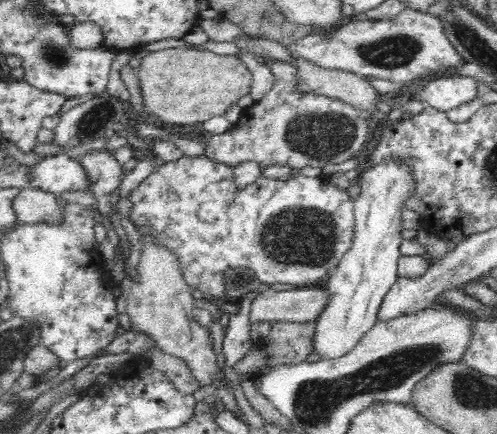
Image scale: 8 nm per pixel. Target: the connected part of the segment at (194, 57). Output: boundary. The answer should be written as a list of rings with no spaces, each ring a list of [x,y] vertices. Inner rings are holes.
[[[166,48],[156,51],[144,52],[141,64],[138,67],[138,77],[142,83],[142,97],[146,112],[156,121],[169,122],[176,125],[196,125],[203,123],[214,116],[224,116],[232,106],[240,102],[240,98],[251,94],[252,71],[248,65],[238,57],[218,55],[208,49],[195,48]]]

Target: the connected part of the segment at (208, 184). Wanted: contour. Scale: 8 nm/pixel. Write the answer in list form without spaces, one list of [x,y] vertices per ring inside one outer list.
[[[184,155],[174,162],[166,162],[157,166],[155,171],[150,176],[147,176],[144,182],[132,192],[132,205],[134,205],[134,212],[132,212],[130,220],[132,220],[135,226],[150,225],[154,229],[154,233],[156,233],[156,239],[162,241],[166,247],[170,247],[180,257],[180,265],[184,269],[184,279],[190,283],[190,286],[193,289],[198,288],[202,293],[212,295],[213,297],[224,296],[224,272],[234,267],[252,269],[261,284],[290,284],[290,286],[297,286],[298,288],[324,285],[325,279],[340,264],[344,254],[352,248],[355,235],[354,199],[347,189],[340,190],[336,184],[328,181],[328,177],[324,175],[304,176],[300,169],[294,169],[294,172],[288,176],[288,179],[278,178],[275,180],[261,176],[254,180],[252,184],[246,184],[244,188],[240,189],[236,186],[233,166],[213,161],[206,156],[188,157]]]

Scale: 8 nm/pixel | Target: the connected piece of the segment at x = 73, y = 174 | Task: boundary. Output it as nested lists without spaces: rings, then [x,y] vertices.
[[[67,152],[40,160],[30,166],[30,171],[32,171],[30,187],[55,195],[62,192],[82,192],[90,188],[86,167],[80,160],[71,158]]]

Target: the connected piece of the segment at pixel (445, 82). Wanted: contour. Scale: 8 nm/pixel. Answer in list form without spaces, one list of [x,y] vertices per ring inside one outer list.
[[[446,75],[419,86],[417,97],[427,106],[446,112],[477,98],[476,82],[472,77]]]

